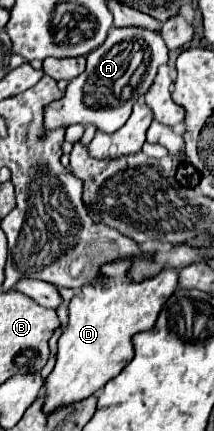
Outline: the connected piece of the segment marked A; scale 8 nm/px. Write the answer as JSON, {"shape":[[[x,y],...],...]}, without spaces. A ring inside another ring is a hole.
{"shape":[[[118,29],[110,31],[110,37],[88,55],[88,67],[82,75],[70,81],[66,95],[54,105],[46,107],[44,125],[46,129],[58,129],[72,123],[80,125],[98,125],[100,131],[114,133],[120,129],[130,113],[132,105],[144,97],[148,87],[156,77],[156,69],[168,63],[168,47],[158,33],[150,33],[144,29]]]}

